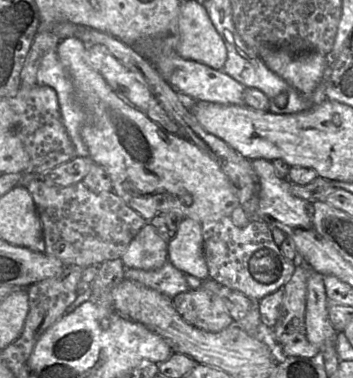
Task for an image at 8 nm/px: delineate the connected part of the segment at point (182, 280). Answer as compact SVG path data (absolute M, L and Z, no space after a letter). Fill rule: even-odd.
M169 261L160 269L150 271L125 268L124 278L156 290L171 299L180 293L198 288L203 282L184 274Z

